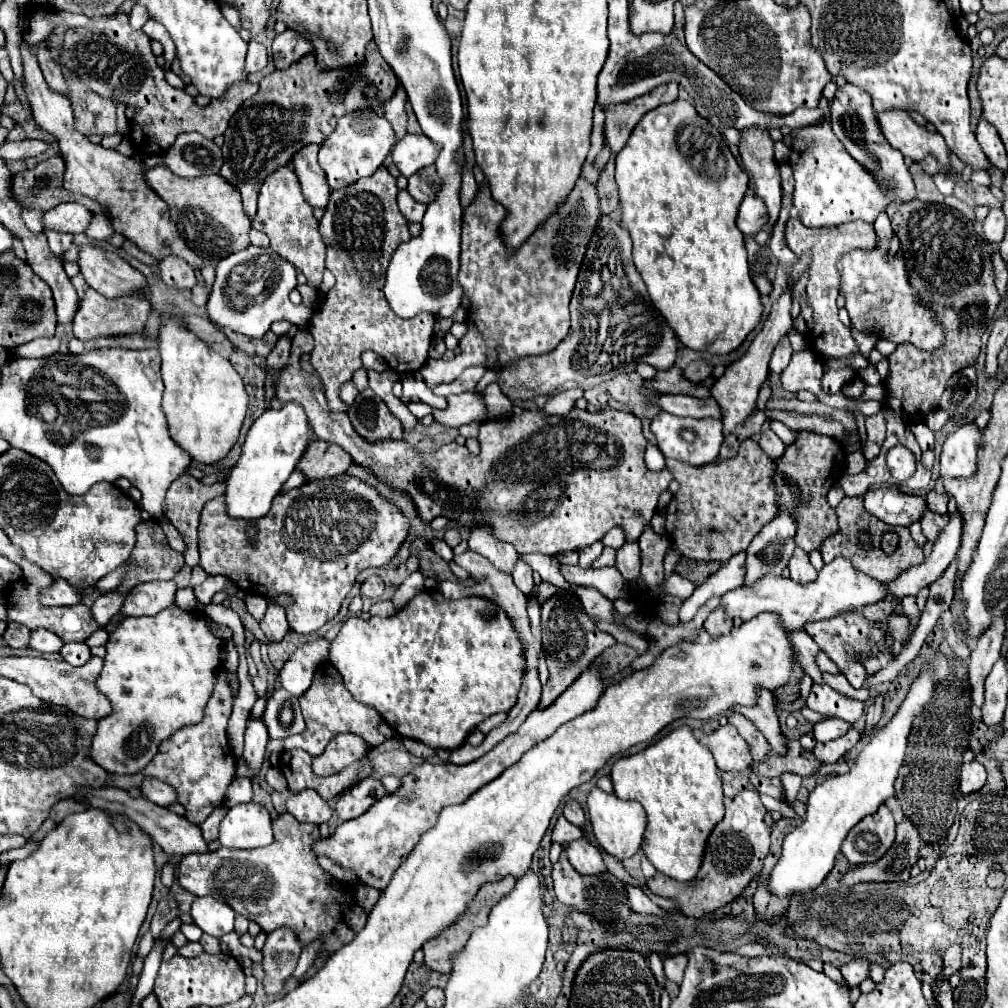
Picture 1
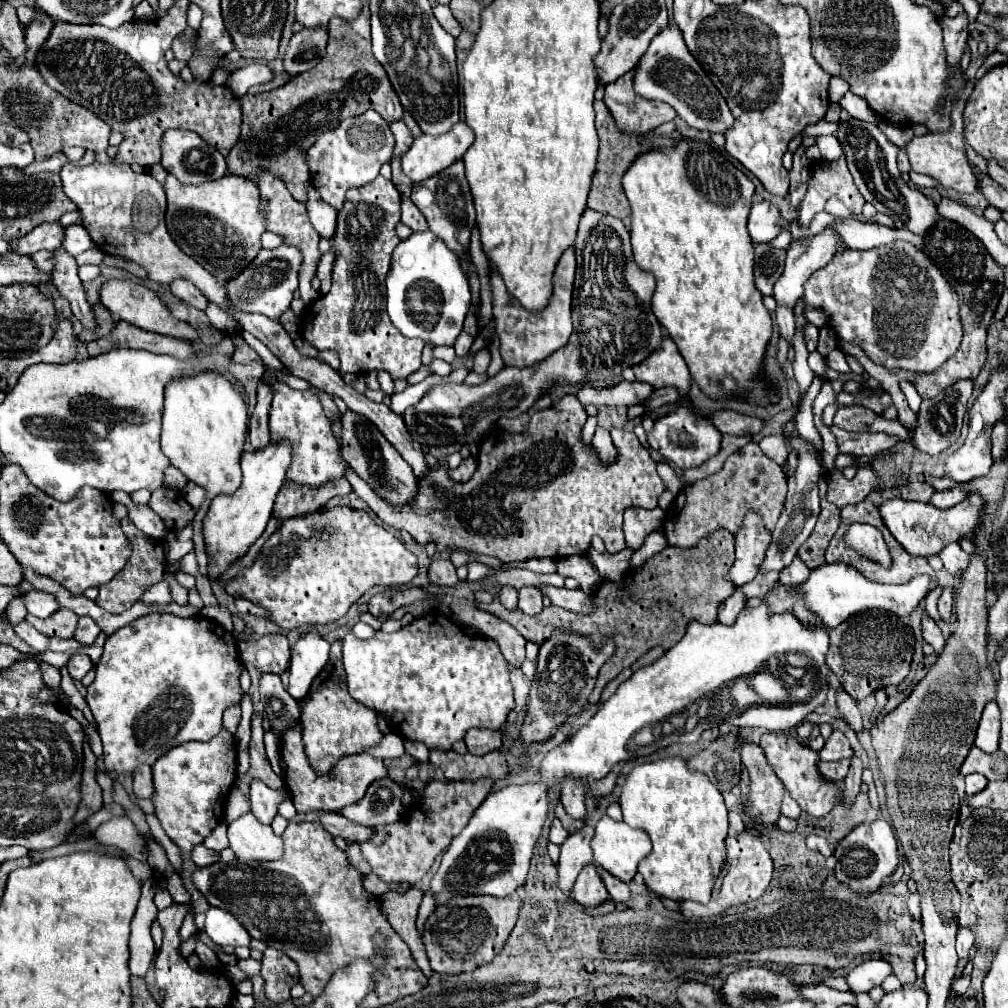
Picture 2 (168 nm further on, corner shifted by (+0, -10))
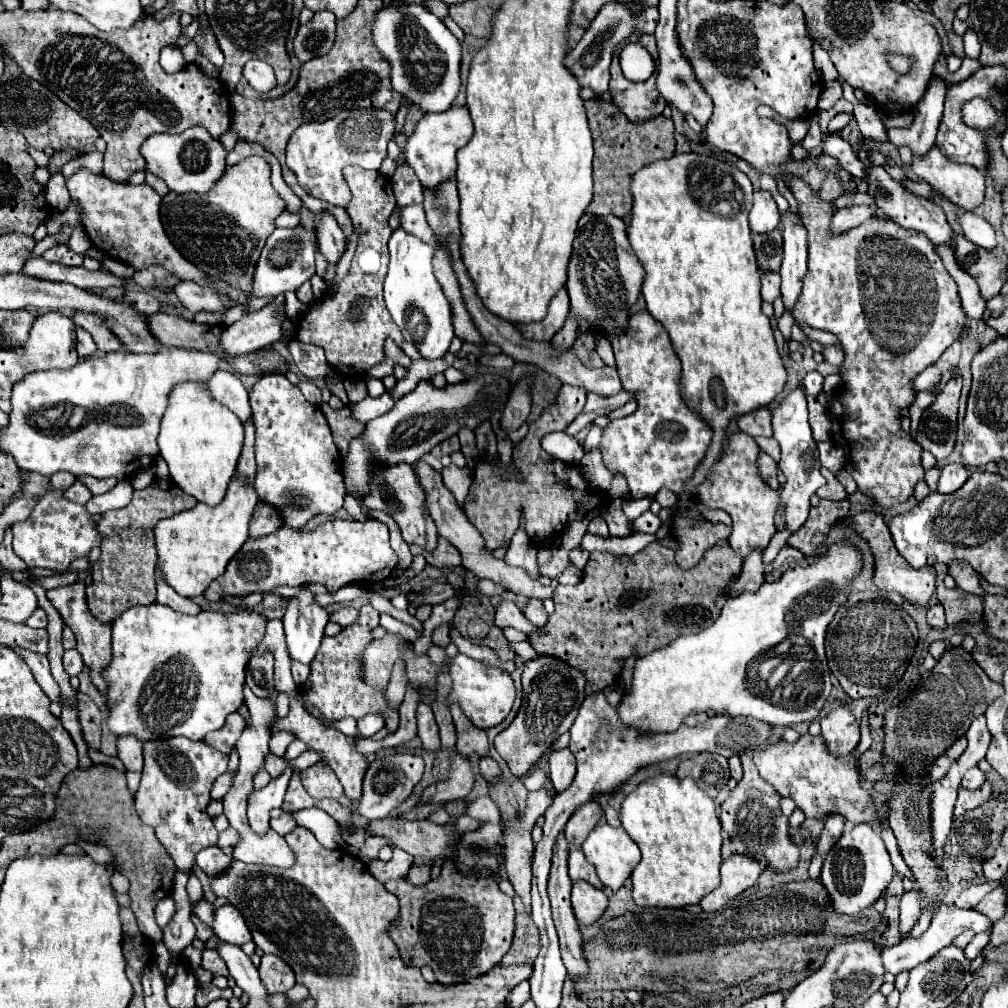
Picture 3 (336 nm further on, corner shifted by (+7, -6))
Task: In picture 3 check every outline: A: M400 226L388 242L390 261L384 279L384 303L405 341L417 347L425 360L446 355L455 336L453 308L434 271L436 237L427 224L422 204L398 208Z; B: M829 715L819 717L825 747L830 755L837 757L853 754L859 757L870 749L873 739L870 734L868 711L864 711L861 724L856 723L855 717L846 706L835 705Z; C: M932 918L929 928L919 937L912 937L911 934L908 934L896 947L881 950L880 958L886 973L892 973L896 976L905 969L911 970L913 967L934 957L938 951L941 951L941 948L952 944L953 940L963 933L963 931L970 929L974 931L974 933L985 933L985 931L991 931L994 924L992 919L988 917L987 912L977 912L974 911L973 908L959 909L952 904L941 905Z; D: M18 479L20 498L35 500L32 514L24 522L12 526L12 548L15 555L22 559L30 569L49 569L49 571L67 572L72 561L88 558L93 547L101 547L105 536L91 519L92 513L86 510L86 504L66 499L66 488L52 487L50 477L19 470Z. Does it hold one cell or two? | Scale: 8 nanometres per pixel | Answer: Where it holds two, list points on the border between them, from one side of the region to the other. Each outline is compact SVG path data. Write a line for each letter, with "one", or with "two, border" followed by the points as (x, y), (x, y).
A: two, border (399, 226), (409, 233), (415, 234), (425, 242), (434, 244)
B: two, border (859, 725), (859, 740), (853, 753)
C: one
D: one

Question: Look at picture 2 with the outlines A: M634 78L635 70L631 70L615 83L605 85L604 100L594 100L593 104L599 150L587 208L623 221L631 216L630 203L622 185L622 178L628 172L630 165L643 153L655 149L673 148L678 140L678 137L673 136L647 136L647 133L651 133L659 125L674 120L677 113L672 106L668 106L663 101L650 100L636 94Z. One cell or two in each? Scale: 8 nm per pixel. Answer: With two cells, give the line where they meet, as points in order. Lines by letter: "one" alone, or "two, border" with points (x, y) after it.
A: two, border (604, 100), (603, 102), (614, 119), (615, 124), (620, 129), (626, 133), (646, 135)

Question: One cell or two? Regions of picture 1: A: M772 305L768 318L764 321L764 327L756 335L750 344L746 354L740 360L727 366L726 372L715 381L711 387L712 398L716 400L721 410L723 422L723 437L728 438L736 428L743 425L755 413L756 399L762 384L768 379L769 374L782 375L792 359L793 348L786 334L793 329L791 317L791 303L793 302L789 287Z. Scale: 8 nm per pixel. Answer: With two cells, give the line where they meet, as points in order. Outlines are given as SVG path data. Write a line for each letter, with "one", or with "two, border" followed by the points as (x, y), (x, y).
A: two, border (785, 336), (775, 345), (771, 352), (768, 363), (769, 373)

